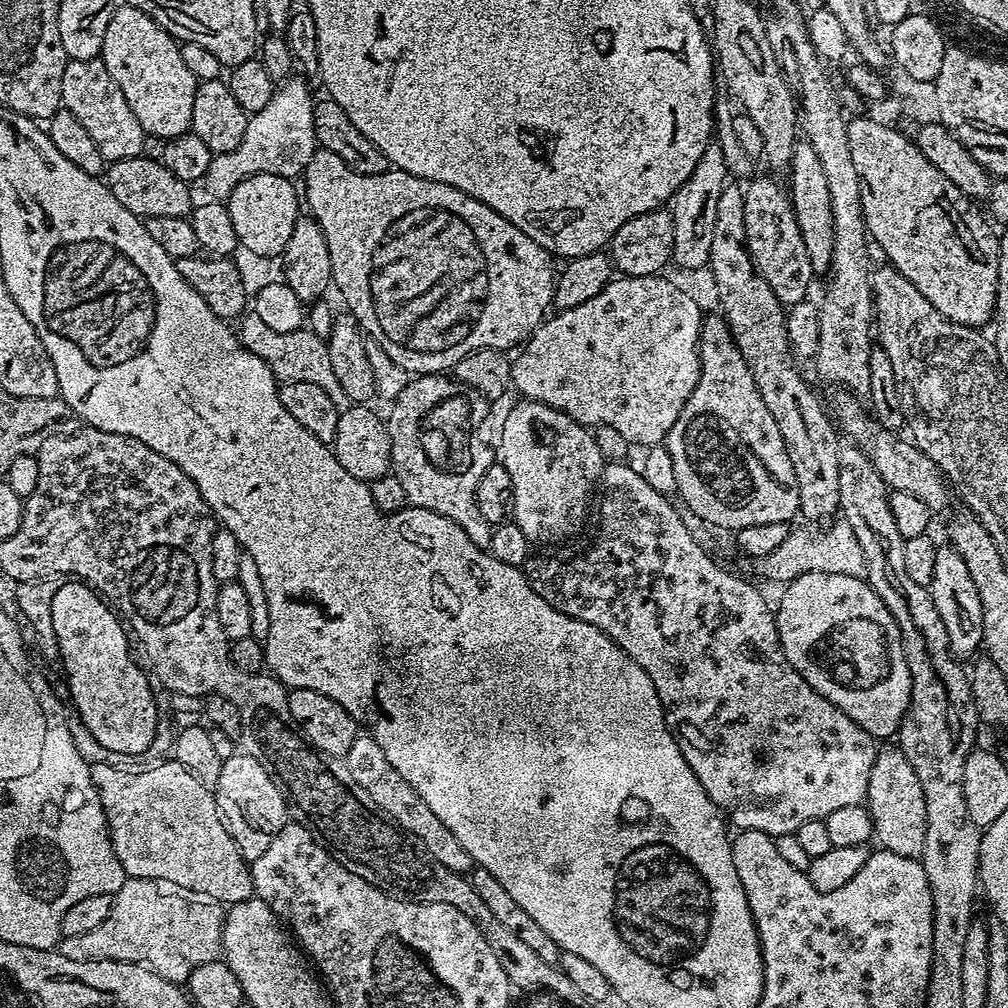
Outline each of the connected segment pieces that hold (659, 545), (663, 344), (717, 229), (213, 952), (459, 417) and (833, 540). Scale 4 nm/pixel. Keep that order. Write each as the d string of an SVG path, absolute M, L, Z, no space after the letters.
M608 462L604 465L602 477L602 491L600 496L600 513L596 516L596 529L592 532L592 541L588 548L581 550L577 556L567 560L564 556L536 556L529 555L522 569L524 577L530 582L530 586L550 606L560 609L568 616L578 618L582 622L590 622L602 634L606 634L619 648L624 651L654 682L654 690L658 690L658 698L664 707L664 717L668 723L670 734L682 750L682 758L694 770L698 782L702 782L702 790L706 790L708 797L714 801L716 807L737 829L753 828L762 830L773 838L796 833L802 822L822 820L824 817L834 814L841 806L854 806L864 804L870 786L870 770L874 766L874 758L878 751L877 741L862 726L858 726L844 713L838 710L822 694L818 694L794 670L794 666L786 658L786 654L780 645L780 635L776 629L776 614L773 605L768 605L768 600L748 580L727 572L718 561L712 557L709 549L698 546L694 538L690 538L690 530L686 530L682 518L678 518L678 510L675 503L669 497L658 494L646 483L646 478L628 462Z
M657 274L654 276L620 276L619 278L613 278L611 282L606 285L601 292L598 294L594 294L594 298L590 298L586 302L582 302L578 306L574 306L573 308L566 308L560 311L557 311L555 314L557 316L549 315L547 319L545 319L544 323L540 325L539 328L536 329L535 332L532 333L531 336L528 337L526 343L515 353L517 356L514 356L512 360L512 382L511 387L513 389L517 388L518 391L521 392L522 395L525 396L525 401L535 402L540 406L547 406L549 408L557 408L560 412L565 412L567 416L570 418L574 418L578 423L583 424L585 426L597 426L597 425L606 425L612 426L616 430L618 430L619 434L622 434L624 438L626 438L632 446L638 446L638 444L644 444L643 446L651 446L654 444L664 444L668 438L668 431L670 431L671 427L678 420L678 416L682 414L683 407L686 406L687 399L690 398L691 394L694 393L694 388L698 386L699 374L700 374L700 358L699 358L699 340L700 340L700 328L702 321L702 311L700 312L700 304L695 300L694 297L691 296L688 292L683 292L682 289L679 288L676 284L671 284L668 280L663 280L665 277L663 275Z
M728 186L721 194L718 222L714 226L714 246L710 246L710 254L710 273L716 283L716 296L720 299L719 311L726 319L733 341L754 376L762 401L766 402L771 417L778 422L779 433L790 454L791 465L798 478L799 515L808 520L831 521L840 507L838 454L842 440L833 417L824 413L815 390L796 369L798 364L786 338L785 305L754 270L754 262L746 246L744 193L739 187Z
M134 876L125 879L112 896L110 915L102 926L86 934L64 936L58 951L74 962L125 960L144 964L172 984L183 985L198 966L206 966L221 955L225 911L225 905L210 894L186 890L178 882Z
M420 374L415 378L409 379L408 385L402 390L402 394L398 394L398 398L391 401L390 408L392 413L386 416L388 433L390 434L390 446L392 447L392 467L391 475L398 478L398 482L402 482L403 488L406 489L406 498L409 505L413 508L425 508L434 514L442 514L446 518L450 518L450 522L454 522L458 526L462 526L462 530L466 530L466 538L470 538L470 542L474 542L474 546L487 550L490 546L490 534L494 527L490 522L486 522L486 518L482 518L482 510L478 510L478 502L476 501L476 491L478 490L478 482L482 482L482 474L486 474L486 470L494 463L494 448L488 445L486 437L480 433L480 427L484 424L484 419L488 416L488 407L490 401L488 397L483 396L478 390L474 390L470 386L461 384L459 380L448 374Z
M836 518L827 528L828 532L807 532L804 528L792 530L778 550L759 561L761 574L768 580L777 580L780 586L787 585L807 572L865 579L868 575L866 558L850 524L843 518Z

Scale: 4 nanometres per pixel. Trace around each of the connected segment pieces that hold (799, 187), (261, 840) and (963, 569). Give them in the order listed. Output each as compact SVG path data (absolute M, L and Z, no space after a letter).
M797 141L792 161L788 167L789 196L792 209L798 218L798 230L802 230L802 242L806 242L806 254L810 257L813 273L824 274L832 267L834 258L834 210L830 206L830 186L823 173L822 162L808 141Z
M237 754L221 763L214 795L224 828L230 838L234 838L242 858L246 861L262 858L270 842L274 842L278 830L289 823L288 803L282 798L278 786L270 782L270 774L264 769L262 762L254 762L254 758L249 756Z
M940 546L936 549L934 578L930 591L934 598L934 606L938 606L942 626L946 626L948 651L957 658L972 655L975 657L981 651L984 642L982 598L978 598L978 590L974 581L970 579L970 569L966 567L966 562L962 562L962 554L958 554L950 546Z

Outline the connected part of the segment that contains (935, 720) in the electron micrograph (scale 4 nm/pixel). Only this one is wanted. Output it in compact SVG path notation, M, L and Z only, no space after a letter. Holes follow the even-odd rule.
M880 576L880 588L872 589L878 594L878 598L882 599L883 605L889 610L899 628L902 650L907 656L907 668L911 671L911 702L908 704L907 714L904 716L903 723L900 724L898 733L898 747L906 756L908 748L912 748L912 744L928 744L928 748L932 748L932 744L940 744L940 732L944 732L944 723L946 723L946 717L944 717L946 711L945 688L933 668L933 663L930 662L922 634L918 632L917 626L910 619L910 610L908 610L906 598L902 596L899 590L895 589L887 576ZM927 697L932 699L929 704Z

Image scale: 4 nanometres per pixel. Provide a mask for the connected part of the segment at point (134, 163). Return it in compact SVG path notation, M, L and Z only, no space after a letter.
M142 154L111 161L106 168L106 183L114 198L118 198L118 202L122 202L130 214L141 218L187 217L194 207L193 189L182 182L182 178L174 178L163 162L151 160Z

